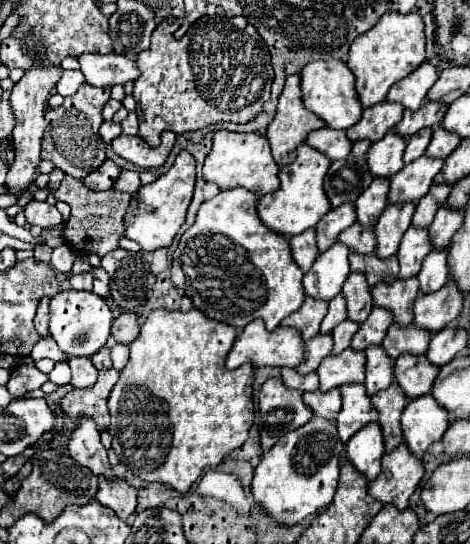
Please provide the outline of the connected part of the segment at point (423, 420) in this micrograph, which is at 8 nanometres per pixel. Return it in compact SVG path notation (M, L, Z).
M431 394L413 398L403 410L403 438L413 454L423 454L433 442L441 440L449 426L449 412Z

